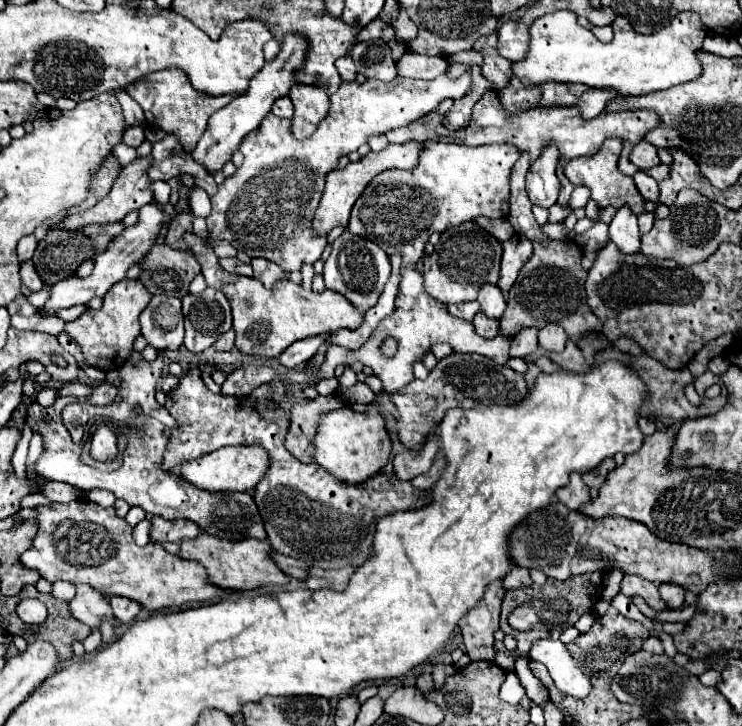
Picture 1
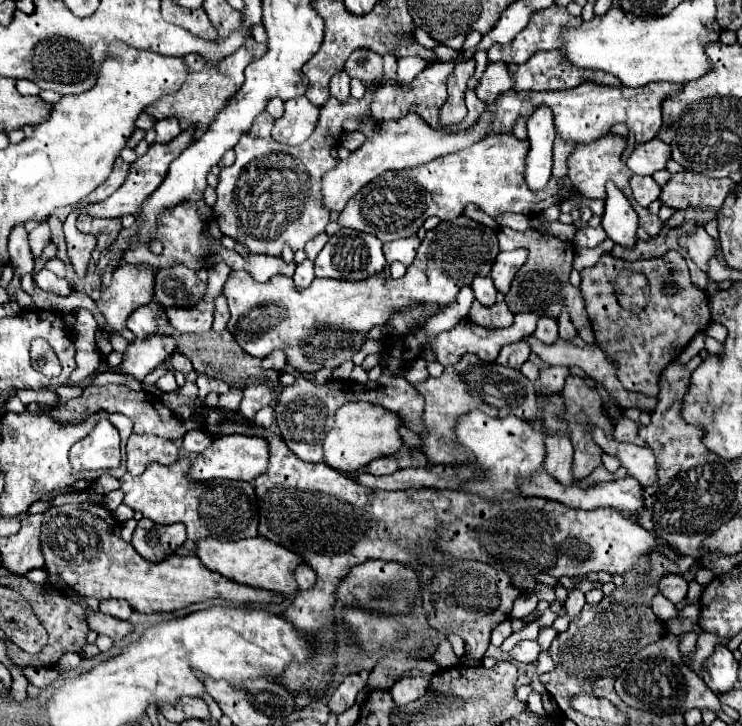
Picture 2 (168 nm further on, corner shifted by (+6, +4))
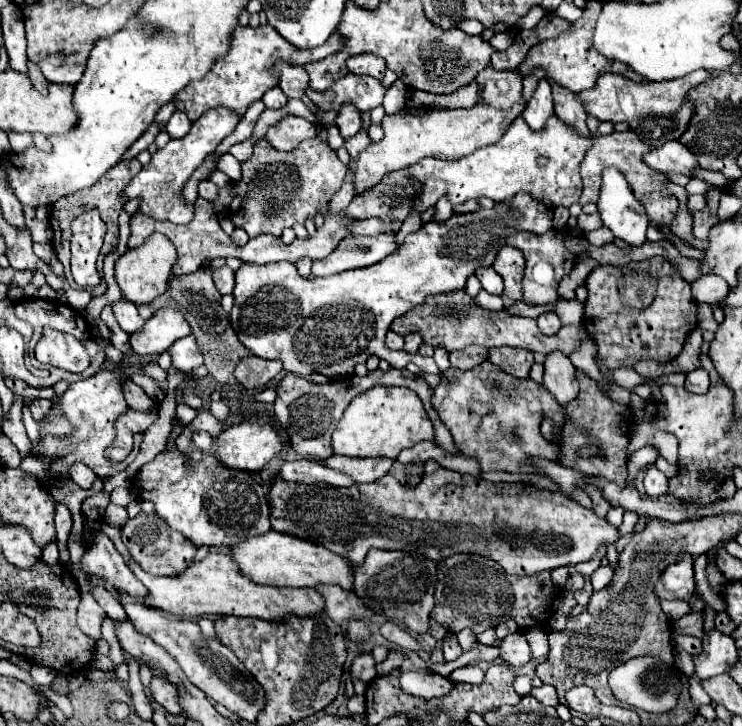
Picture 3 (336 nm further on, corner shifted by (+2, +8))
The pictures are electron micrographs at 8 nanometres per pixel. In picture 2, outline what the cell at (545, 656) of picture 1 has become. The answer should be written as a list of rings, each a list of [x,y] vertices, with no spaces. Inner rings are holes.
[[[520,641],[512,651],[510,657],[516,659],[518,663],[534,663],[538,659],[540,645],[538,641]]]

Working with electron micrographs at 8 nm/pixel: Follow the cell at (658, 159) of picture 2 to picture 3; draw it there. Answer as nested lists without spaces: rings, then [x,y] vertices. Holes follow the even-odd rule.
[[[668,141],[662,147],[648,151],[644,155],[644,163],[660,173],[676,171],[684,175],[692,175],[690,171],[698,167],[696,157],[684,145],[680,145],[680,141]]]

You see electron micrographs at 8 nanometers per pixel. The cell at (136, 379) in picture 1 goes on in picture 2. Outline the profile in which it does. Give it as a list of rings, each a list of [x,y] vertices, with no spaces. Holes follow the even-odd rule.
[[[154,333],[146,339],[130,341],[124,351],[124,361],[120,365],[122,373],[134,375],[136,379],[144,379],[150,371],[154,371],[174,349],[178,347],[176,339],[166,333]]]

